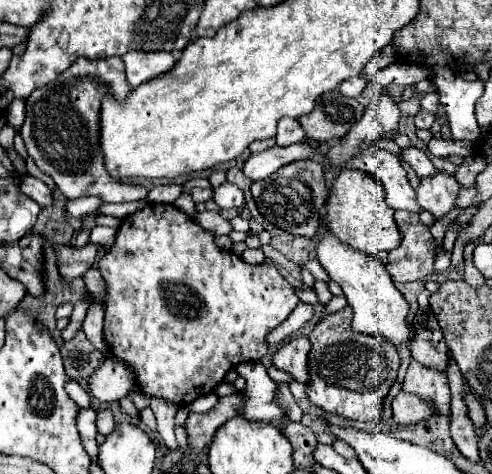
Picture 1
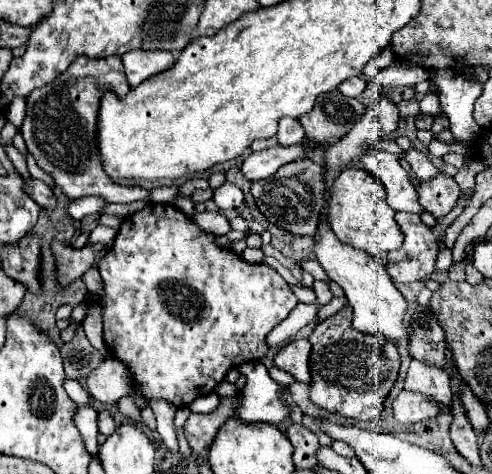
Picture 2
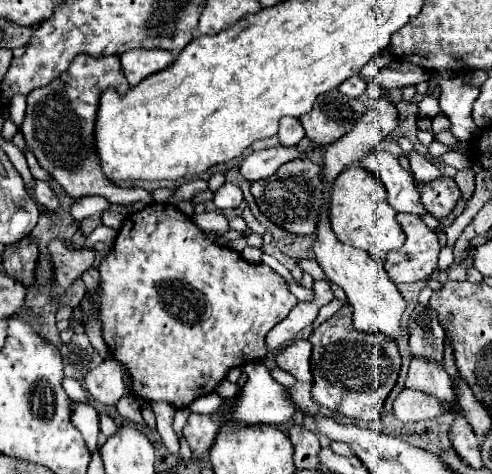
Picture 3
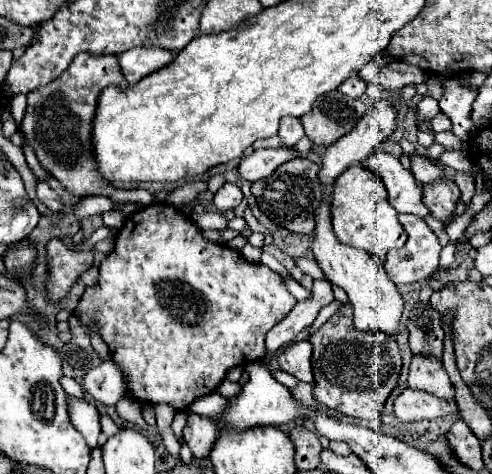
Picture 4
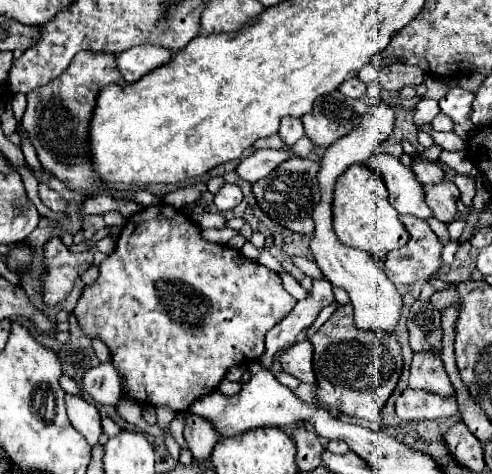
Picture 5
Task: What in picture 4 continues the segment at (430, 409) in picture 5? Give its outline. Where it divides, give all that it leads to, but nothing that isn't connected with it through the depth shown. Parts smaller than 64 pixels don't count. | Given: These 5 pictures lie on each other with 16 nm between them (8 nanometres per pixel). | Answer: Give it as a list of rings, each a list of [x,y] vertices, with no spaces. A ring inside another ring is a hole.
[[[402,390],[402,394],[394,400],[394,414],[402,422],[416,420],[432,420],[446,414],[456,414],[456,400],[443,400],[420,390]]]

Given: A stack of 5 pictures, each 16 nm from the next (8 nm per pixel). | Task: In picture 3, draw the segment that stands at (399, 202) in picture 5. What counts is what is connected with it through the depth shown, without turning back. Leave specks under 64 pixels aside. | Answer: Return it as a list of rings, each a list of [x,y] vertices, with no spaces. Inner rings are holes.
[[[372,150],[368,152],[368,156],[364,156],[364,160],[358,160],[356,166],[368,168],[382,178],[388,192],[388,204],[394,210],[412,212],[418,216],[426,214],[426,208],[420,204],[420,194],[414,186],[410,172],[400,166],[396,156],[384,150]]]

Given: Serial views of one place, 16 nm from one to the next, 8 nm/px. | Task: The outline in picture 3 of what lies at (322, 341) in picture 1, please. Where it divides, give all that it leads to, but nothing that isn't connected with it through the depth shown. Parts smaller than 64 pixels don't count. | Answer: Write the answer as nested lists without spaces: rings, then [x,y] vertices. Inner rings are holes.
[[[342,306],[332,318],[320,324],[308,338],[314,344],[312,366],[312,400],[318,406],[328,408],[356,420],[374,420],[382,412],[382,406],[396,384],[400,372],[400,354],[394,340],[382,334],[358,332],[352,328],[352,306]]]

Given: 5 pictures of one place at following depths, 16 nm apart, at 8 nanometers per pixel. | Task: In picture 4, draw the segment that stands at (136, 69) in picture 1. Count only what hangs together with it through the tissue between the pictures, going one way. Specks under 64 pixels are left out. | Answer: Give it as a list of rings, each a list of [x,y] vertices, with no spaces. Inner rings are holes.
[[[132,48],[124,54],[118,56],[120,60],[120,68],[124,78],[128,80],[128,84],[138,84],[144,76],[166,68],[172,60],[174,54],[162,48]]]

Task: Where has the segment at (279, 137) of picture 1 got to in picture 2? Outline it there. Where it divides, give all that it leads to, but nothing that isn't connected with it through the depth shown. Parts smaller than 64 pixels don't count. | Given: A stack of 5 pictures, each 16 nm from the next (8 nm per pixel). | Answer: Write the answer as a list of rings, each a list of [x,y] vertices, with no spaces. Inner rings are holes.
[[[282,118],[280,124],[278,124],[278,144],[280,146],[292,146],[292,144],[298,144],[304,140],[304,130],[300,126],[300,122],[296,118]]]

